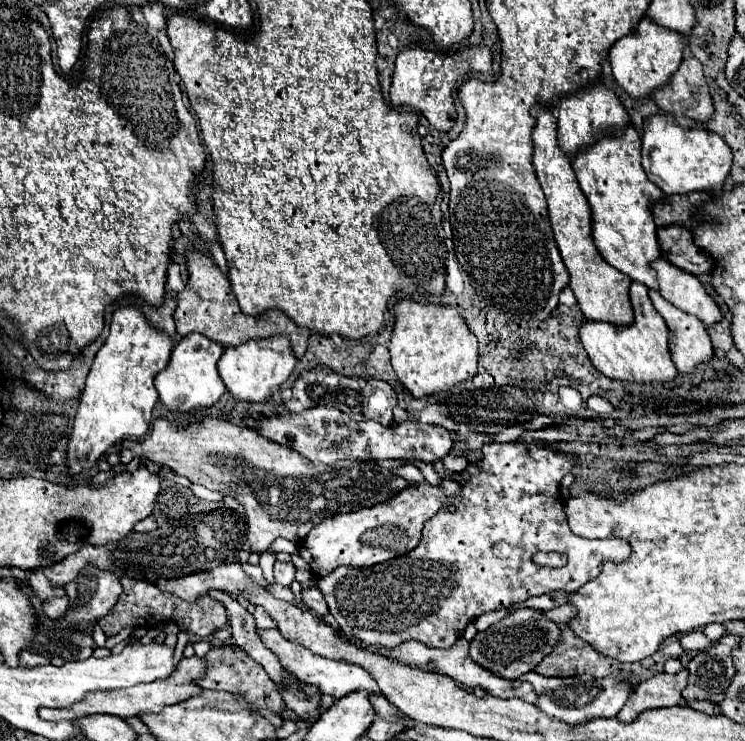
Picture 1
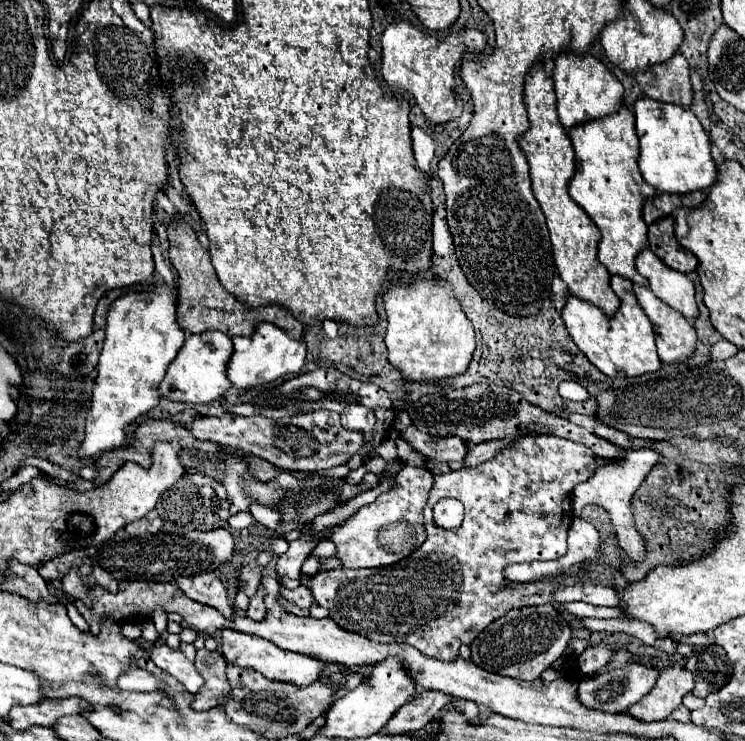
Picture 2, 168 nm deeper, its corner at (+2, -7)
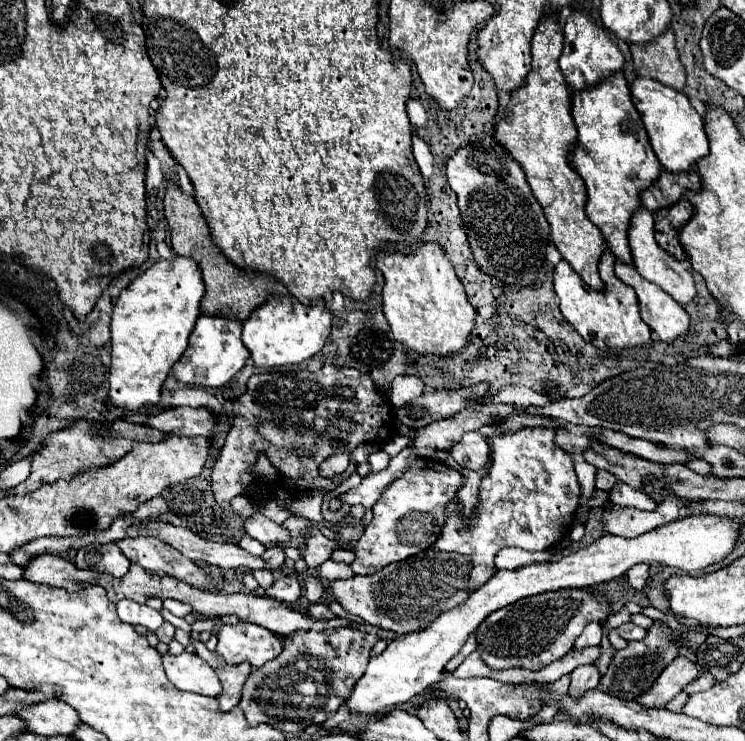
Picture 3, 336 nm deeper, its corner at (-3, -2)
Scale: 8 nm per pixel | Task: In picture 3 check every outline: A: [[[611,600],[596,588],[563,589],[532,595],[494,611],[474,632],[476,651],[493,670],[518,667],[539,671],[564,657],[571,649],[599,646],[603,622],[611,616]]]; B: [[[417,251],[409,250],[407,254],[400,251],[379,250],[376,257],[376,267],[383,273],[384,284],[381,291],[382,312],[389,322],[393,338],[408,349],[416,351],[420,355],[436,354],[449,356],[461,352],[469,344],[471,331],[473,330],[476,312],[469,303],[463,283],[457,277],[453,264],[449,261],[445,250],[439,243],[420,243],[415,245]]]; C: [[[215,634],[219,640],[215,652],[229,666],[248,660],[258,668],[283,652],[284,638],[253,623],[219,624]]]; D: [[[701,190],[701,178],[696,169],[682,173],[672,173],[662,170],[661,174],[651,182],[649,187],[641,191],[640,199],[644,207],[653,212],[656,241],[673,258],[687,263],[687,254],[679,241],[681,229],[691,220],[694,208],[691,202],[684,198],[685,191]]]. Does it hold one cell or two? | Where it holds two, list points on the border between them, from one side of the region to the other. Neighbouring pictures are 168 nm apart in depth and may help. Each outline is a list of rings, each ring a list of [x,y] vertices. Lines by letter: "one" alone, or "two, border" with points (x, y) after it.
A: two, border (602, 623), (596, 620), (589, 622), (576, 637), (573, 644), (574, 647)
B: one
C: one
D: two, border (683, 198), (681, 197), (671, 205), (662, 206), (653, 212)

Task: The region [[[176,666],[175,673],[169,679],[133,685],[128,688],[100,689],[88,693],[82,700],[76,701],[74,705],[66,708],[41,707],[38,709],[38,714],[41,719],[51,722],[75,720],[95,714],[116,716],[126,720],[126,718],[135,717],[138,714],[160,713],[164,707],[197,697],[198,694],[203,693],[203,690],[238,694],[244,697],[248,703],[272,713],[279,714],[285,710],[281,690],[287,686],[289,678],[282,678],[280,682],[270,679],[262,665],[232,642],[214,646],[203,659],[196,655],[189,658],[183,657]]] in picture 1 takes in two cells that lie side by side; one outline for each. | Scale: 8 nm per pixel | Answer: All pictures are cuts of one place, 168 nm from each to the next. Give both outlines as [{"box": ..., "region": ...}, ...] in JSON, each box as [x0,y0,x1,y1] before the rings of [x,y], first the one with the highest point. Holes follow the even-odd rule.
[{"box":[195,642,289,713],"region":[[[229,642],[225,645],[216,645],[203,657],[206,661],[206,675],[202,679],[195,681],[203,690],[224,691],[230,694],[238,694],[244,697],[248,703],[259,709],[268,710],[272,713],[281,713],[285,710],[285,704],[281,695],[281,690],[289,682],[289,678],[282,678],[282,681],[275,682],[267,675],[263,666],[254,661],[250,655]]]},{"box":[38,655,206,722],"region":[[[196,655],[189,658],[183,657],[177,663],[175,673],[169,679],[153,681],[152,683],[133,685],[128,688],[97,690],[88,693],[80,701],[76,701],[74,705],[69,705],[66,708],[46,708],[38,709],[38,714],[45,721],[58,722],[62,720],[75,720],[85,716],[93,716],[102,714],[107,716],[116,716],[124,720],[128,717],[135,717],[143,713],[160,713],[166,706],[175,705],[197,697],[203,693],[202,687],[195,682],[202,679],[206,675],[206,661],[202,657]]]}]

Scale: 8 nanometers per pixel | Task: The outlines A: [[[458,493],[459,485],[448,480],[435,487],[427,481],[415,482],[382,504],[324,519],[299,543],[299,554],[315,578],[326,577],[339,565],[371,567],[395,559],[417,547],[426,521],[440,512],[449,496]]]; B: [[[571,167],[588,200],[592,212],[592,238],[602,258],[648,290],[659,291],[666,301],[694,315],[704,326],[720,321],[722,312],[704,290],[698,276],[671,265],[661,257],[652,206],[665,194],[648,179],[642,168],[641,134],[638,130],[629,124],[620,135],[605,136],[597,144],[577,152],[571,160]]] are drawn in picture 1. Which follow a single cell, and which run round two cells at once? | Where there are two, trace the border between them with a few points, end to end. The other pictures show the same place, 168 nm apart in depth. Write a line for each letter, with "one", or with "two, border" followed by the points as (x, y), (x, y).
A: one
B: two, border (660, 257), (658, 256), (650, 263), (651, 268), (656, 274), (659, 290)

